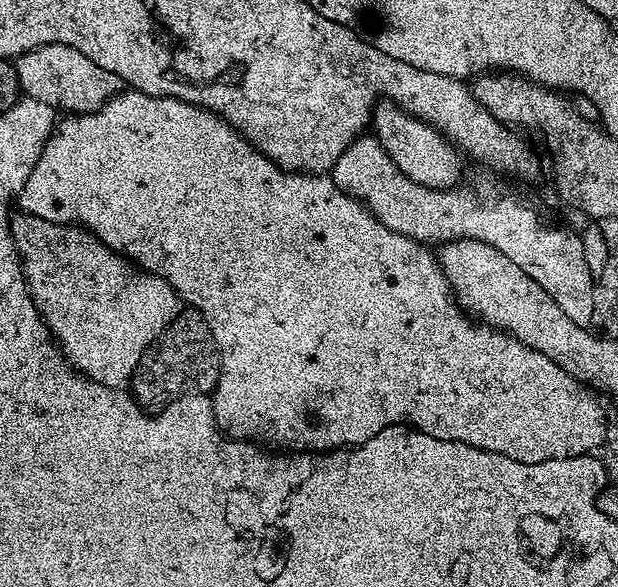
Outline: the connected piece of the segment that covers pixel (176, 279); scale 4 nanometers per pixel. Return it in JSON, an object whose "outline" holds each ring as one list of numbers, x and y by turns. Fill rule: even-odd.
{"outline":[[126,88,116,97,107,100,99,110,95,110,92,114,69,115,68,126,61,121,55,125,52,136,48,140,48,144,44,144,44,152,40,152,40,160,36,160,36,168,32,168,32,176,28,176,28,180,24,180,24,188,17,191,16,206,21,213,40,216,40,220,44,220,45,222,73,224,75,226,81,226,83,230,90,231,90,233,95,234,105,246,111,247,117,254,129,258,135,266,141,266,143,270,148,270,150,273,157,274,158,277,163,278,163,280,177,292,179,298,182,299,187,307,195,306,195,308,199,310,190,310,190,308,183,309,182,313,176,316,176,320,172,320,172,324,168,324,168,328,162,332,162,337,159,338,157,342,153,342,152,345,146,349,144,356,140,360,140,364,134,369,134,375,130,378,128,383,128,390,129,393,133,394,134,401,140,403,140,413,138,413,138,418,110,418,110,396,108,396,108,388,110,386,92,380,86,374,81,374,80,371,74,369,74,367,70,365,69,359,62,353,62,349,59,345,55,348,53,353,33,353,32,386,30,388,30,454,27,458,146,458,146,454,166,454,166,450,172,450,176,445,170,442,170,438,166,438,166,410,162,410,162,405,160,404,166,399,166,394,180,394,182,396,182,390,196,390,199,394,208,394,208,388,198,388,198,382,200,382,200,376,206,374,206,370,210,370,210,368,214,370,214,375,218,378,218,383,214,389,213,396,216,398,216,420,220,422,222,430,225,431,230,438,235,440,247,440,246,438,256,440,259,438,262,442,271,442,271,444,274,445,271,447,289,448,294,452,334,452,342,447,353,448,355,446,362,446,368,440,372,440,376,437,376,428,378,430,391,429,392,390,394,390,396,394,408,398,408,418,417,418,413,429,424,432,427,438,439,438,440,440,457,442,464,446,475,446,487,454,503,454,504,456,508,456,514,462,540,464,541,462,567,460,578,451,586,450,590,446,593,446,595,441,597,441,597,438,601,438,602,416,599,412,596,412,594,399,588,397,586,390,578,390,576,380,572,376,568,376,568,372,564,372,564,368,560,368,560,364,552,364,552,360,548,360,548,356,544,356,544,352,536,352,532,348,528,348,523,342,516,340,511,336,511,334,505,334,503,330,495,330,483,324,481,321,475,320,471,315,467,314,465,310,461,309,457,300,454,299,454,291,451,290,448,280,444,276,442,265,439,264,435,251,431,249,427,243,417,242,408,236,400,236,400,232,392,232,392,228,380,224,380,220,376,220,376,216,367,206,363,206,357,198,352,197,350,194,345,194,340,188,336,188,334,179,329,173,291,172,282,170,272,160,265,158,259,150,255,150,252,143,247,140,245,136,239,134,238,131,230,127,221,116,213,114,210,110,201,110,196,104,188,104,184,100,176,100,175,98,148,96,139,90],[310,190,322,192,322,194,326,194,334,204,342,204,342,206,346,206,344,212,346,212,346,214,350,216,350,220,354,222,354,240,360,240,360,242,366,242,366,244,368,244,366,248,370,248,372,254,380,260,380,268,386,268,386,274,404,272,404,274,406,274,406,283,408,284,404,284,404,288,403,286,394,286,394,290,390,290,390,282,386,282,386,278,382,278,382,274,378,274,378,270,374,270,374,266,362,266,362,262,354,262,354,258,334,258,334,254,326,254,326,250,338,250,338,246,334,246,334,238,322,238,322,226,330,226,330,222,322,222,322,210,326,210,326,206,322,206,322,198,318,198,318,194,310,194],[394,298,402,298,402,302,404,302,404,308,398,310,398,318,390,318,390,302,394,302],[398,334,402,334,402,338,406,338,406,334,410,334,412,339,411,342,402,342,402,350,398,350,398,346,390,346,390,342,386,342,386,354,382,354,382,342,378,342,378,338,398,338]]}

